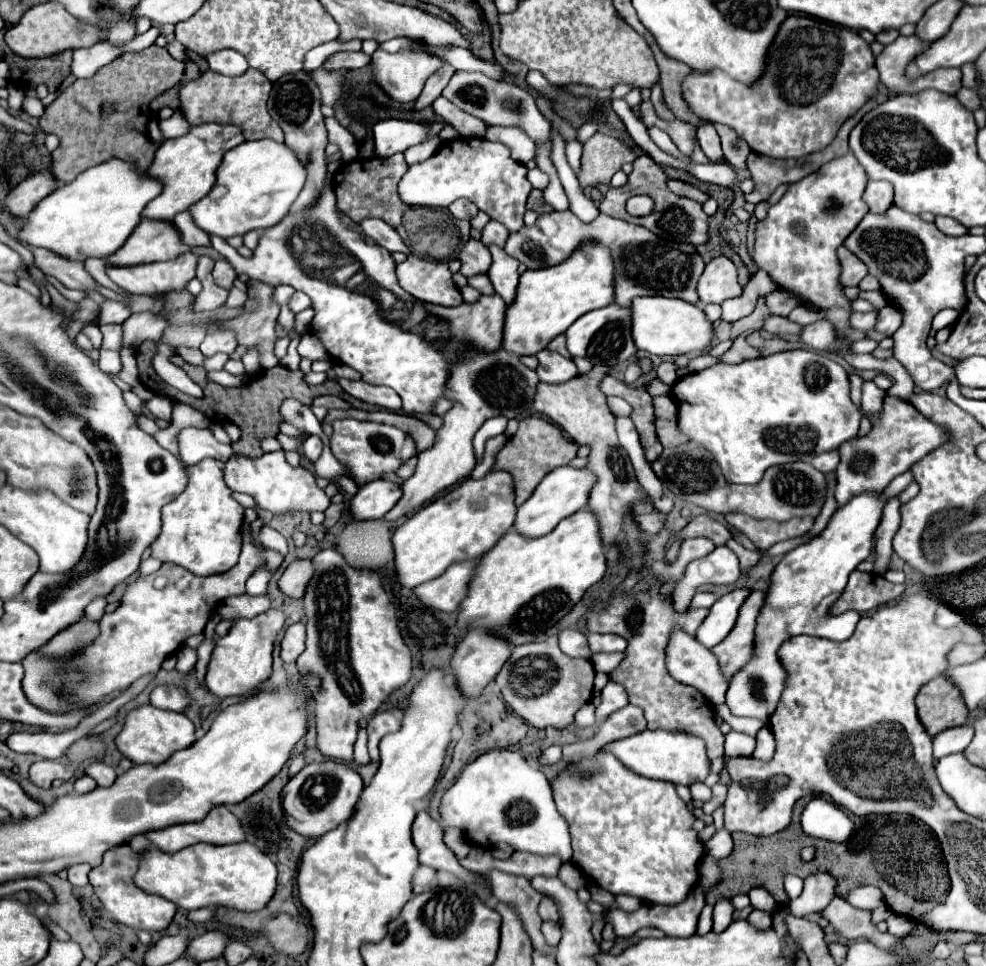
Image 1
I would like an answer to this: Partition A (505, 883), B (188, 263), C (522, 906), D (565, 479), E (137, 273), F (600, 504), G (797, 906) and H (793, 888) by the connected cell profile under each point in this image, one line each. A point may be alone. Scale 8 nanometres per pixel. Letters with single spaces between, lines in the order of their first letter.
A C
B E
D
F
G
H

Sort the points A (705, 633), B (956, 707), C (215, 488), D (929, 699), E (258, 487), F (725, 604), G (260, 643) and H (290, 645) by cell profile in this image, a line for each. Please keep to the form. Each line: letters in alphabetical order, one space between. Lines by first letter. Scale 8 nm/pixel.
A F
B D
C
E
G
H

